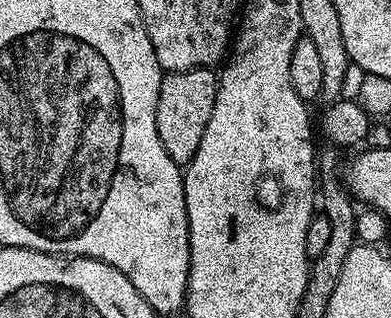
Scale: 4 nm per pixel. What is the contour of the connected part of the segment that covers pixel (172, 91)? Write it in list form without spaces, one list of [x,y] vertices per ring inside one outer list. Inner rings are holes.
[[[209,68],[166,72],[163,75],[160,94],[156,102],[156,130],[172,162],[185,166],[196,154],[200,146],[200,138],[204,138],[204,130],[208,127],[208,118],[212,118],[217,93],[218,76]]]

